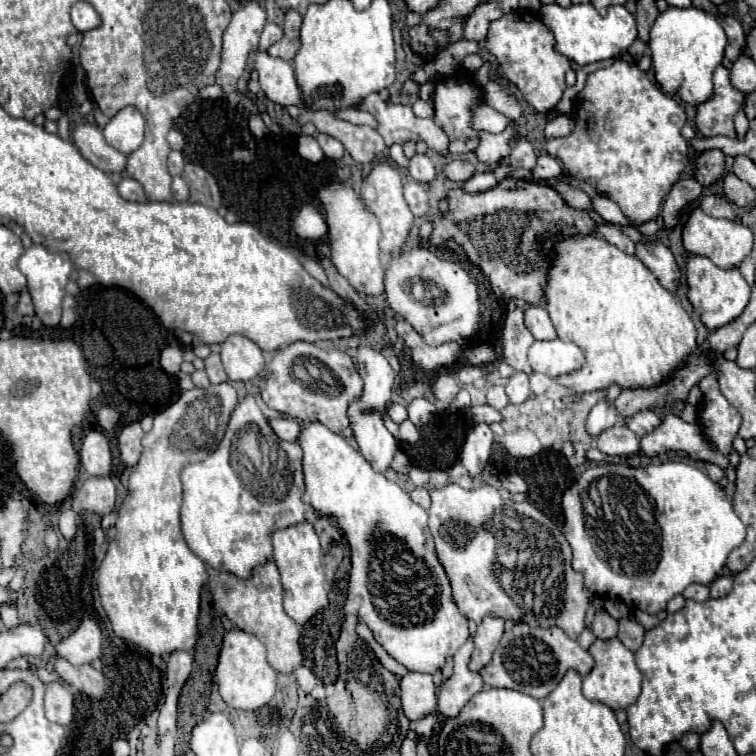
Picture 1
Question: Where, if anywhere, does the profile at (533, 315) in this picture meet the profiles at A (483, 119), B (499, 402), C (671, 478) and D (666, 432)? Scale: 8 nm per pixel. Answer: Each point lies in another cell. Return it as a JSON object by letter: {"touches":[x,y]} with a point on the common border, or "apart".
{"A":"apart","B":"apart","C":"apart","D":"apart"}

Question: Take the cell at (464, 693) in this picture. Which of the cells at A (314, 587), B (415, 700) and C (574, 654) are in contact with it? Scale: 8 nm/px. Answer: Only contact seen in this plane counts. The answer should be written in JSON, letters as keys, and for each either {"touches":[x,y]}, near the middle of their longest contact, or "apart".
{"A":"apart","B":{"touches":[436,697]},"C":{"touches":[482,679]}}

